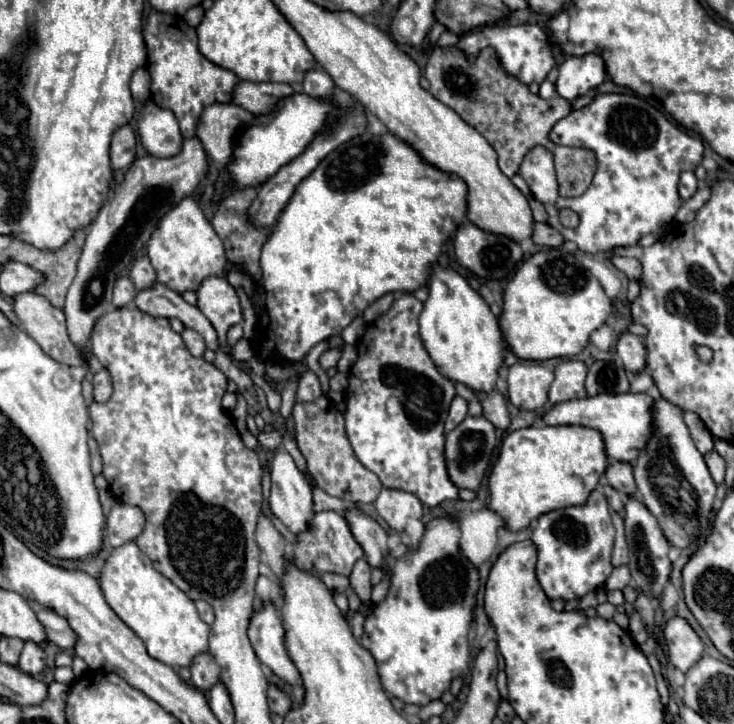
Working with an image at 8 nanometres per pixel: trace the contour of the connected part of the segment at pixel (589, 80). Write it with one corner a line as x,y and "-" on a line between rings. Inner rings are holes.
599,54
569,56
559,66
559,78
555,86
563,98
575,100
577,96
583,96
589,90
597,88
605,80
605,76
605,62

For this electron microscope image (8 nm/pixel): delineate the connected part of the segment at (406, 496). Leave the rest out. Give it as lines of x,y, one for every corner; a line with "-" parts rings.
383,488
379,498
375,500
375,508
379,516
389,524
389,528
403,532
409,518
421,518
423,516
423,504
415,494
403,492
403,490
391,490

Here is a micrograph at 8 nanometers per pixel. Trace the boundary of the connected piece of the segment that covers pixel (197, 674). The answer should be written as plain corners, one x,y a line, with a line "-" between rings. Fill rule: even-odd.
199,654
195,656
191,664
191,682
197,690
207,692
219,682
219,666
215,664
211,654

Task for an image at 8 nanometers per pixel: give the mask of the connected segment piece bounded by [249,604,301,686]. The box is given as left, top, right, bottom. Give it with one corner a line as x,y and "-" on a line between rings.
261,604
249,624
249,640
257,658
291,686
301,686
301,676
283,644
285,628
279,610
273,604

